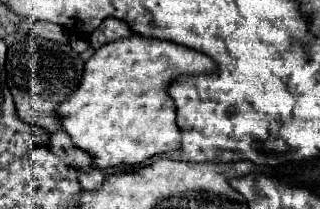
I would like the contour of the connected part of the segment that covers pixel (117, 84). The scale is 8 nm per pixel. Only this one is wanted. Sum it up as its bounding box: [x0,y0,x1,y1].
[57,36,215,170]

